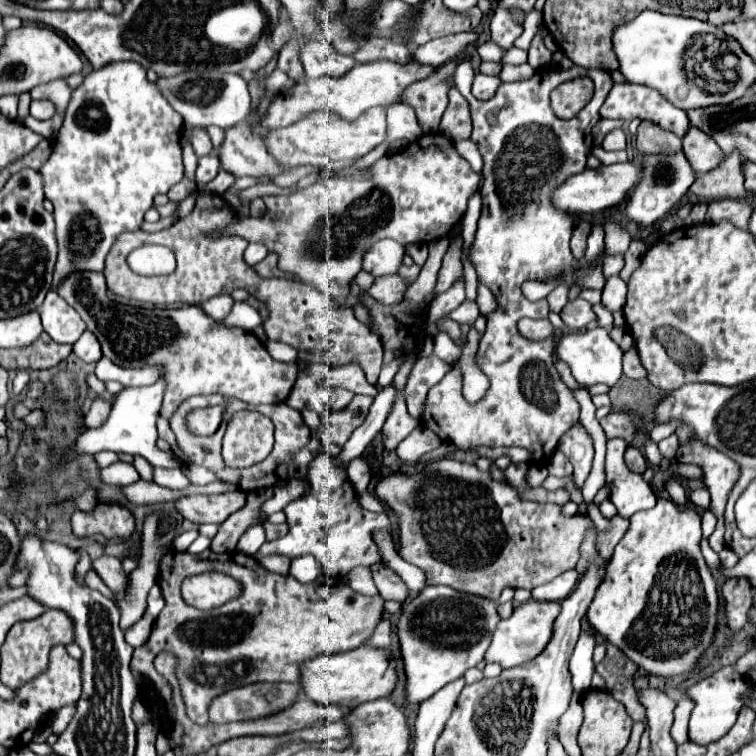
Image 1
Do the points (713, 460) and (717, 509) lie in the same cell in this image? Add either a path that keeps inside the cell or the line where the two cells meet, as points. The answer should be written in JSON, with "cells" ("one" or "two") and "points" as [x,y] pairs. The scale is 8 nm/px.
{"cells":"one","points":[[721,466],[715,482]]}

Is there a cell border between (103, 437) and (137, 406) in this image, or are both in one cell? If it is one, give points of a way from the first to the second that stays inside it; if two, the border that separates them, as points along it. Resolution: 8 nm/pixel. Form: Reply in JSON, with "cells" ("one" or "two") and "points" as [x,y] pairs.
{"cells":"one","points":[[121,423]]}

